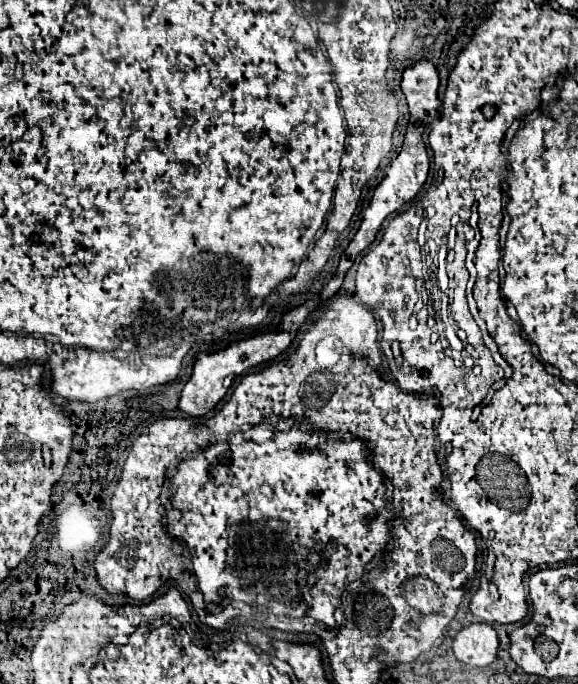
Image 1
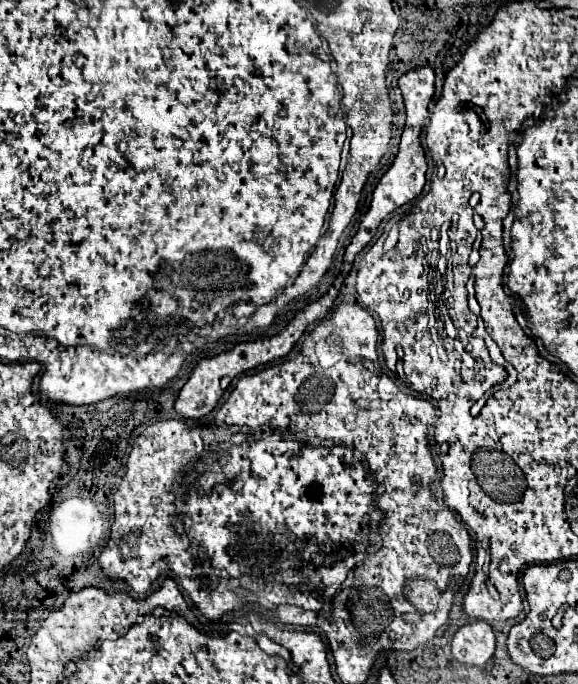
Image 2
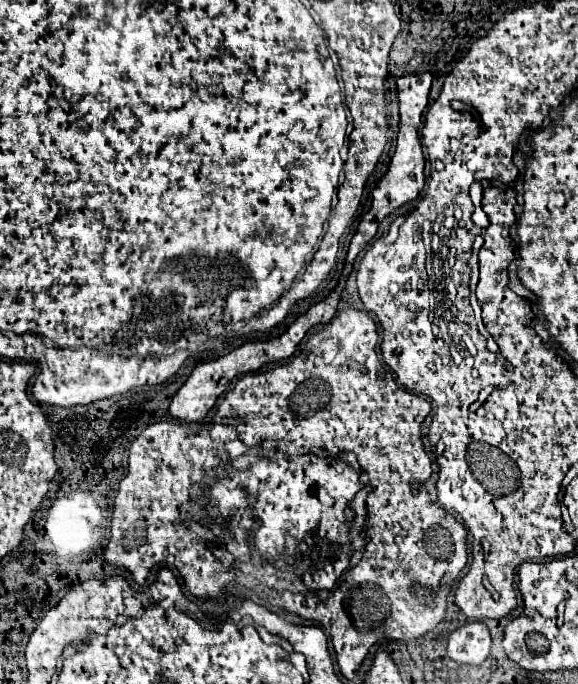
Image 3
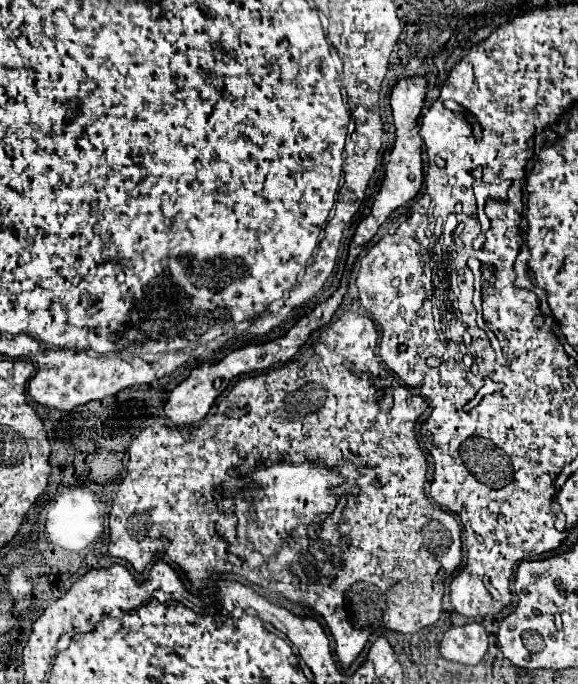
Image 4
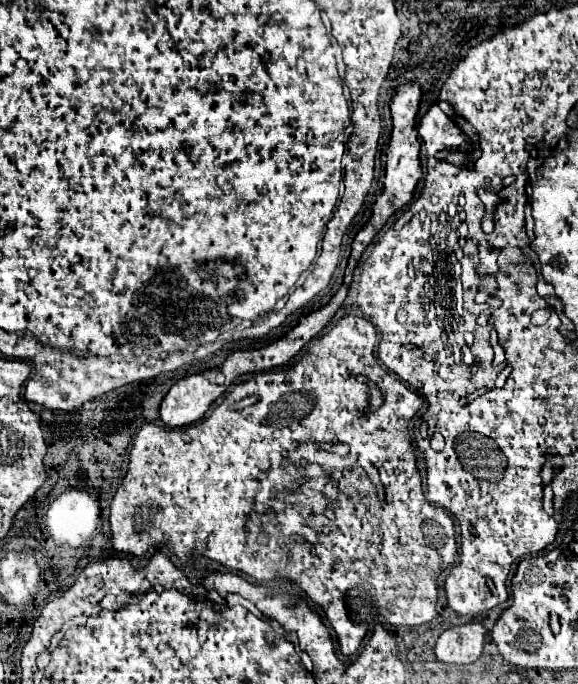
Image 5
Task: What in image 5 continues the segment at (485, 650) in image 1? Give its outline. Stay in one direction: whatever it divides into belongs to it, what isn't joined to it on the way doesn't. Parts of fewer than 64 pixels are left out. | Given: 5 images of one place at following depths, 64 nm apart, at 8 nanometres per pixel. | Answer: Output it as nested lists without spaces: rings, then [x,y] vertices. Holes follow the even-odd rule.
[[[480,622],[452,626],[436,640],[436,658],[444,664],[472,664],[482,654],[484,634],[486,630]]]

